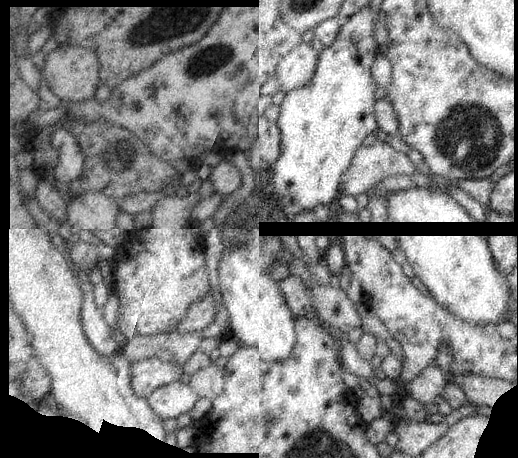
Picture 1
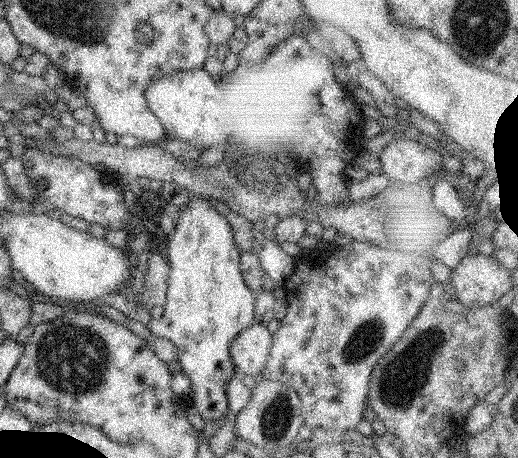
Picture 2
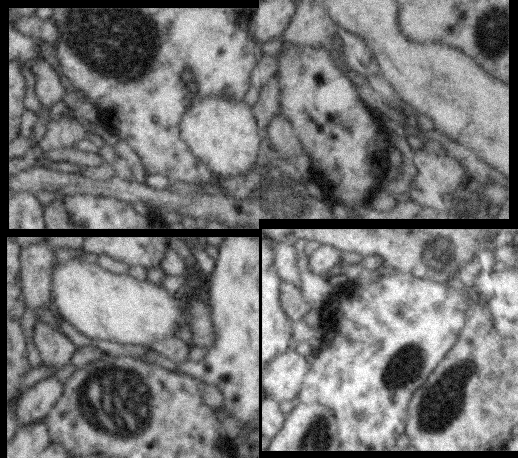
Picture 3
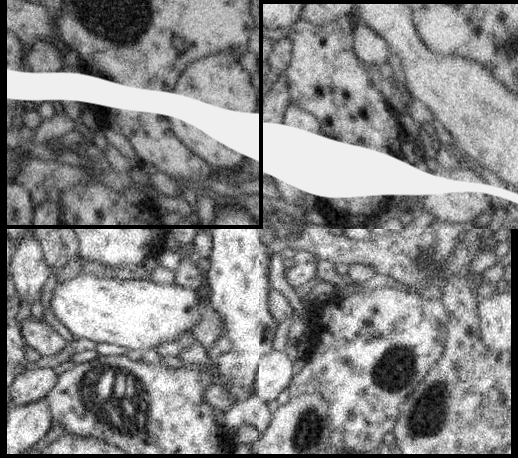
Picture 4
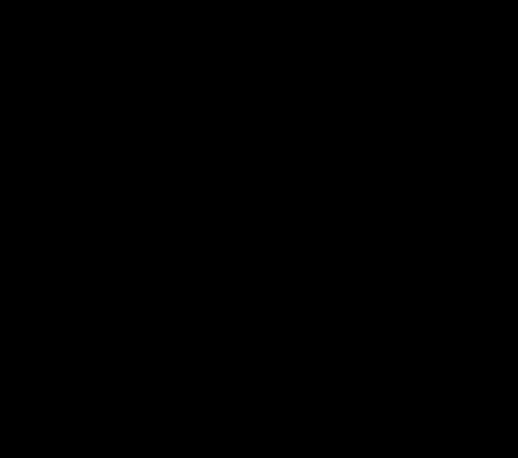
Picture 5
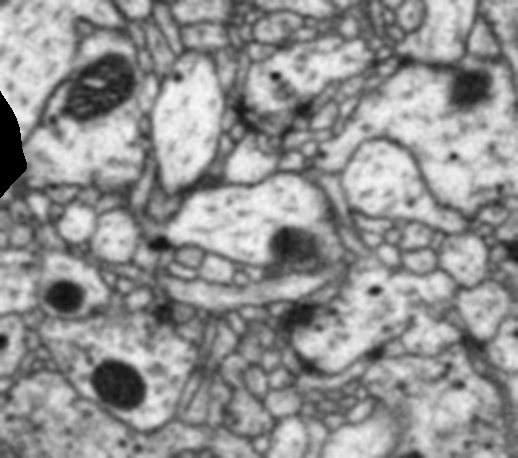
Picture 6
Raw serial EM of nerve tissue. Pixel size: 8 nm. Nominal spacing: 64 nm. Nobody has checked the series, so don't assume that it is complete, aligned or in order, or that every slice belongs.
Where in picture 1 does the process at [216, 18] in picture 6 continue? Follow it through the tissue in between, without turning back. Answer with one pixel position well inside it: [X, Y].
[502, 198]

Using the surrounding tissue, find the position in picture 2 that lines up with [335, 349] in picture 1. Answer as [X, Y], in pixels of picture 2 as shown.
[113, 121]

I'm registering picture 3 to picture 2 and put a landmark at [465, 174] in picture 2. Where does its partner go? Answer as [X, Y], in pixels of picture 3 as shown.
[480, 185]

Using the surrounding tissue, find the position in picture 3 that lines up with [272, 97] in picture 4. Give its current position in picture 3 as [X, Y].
[259, 113]

